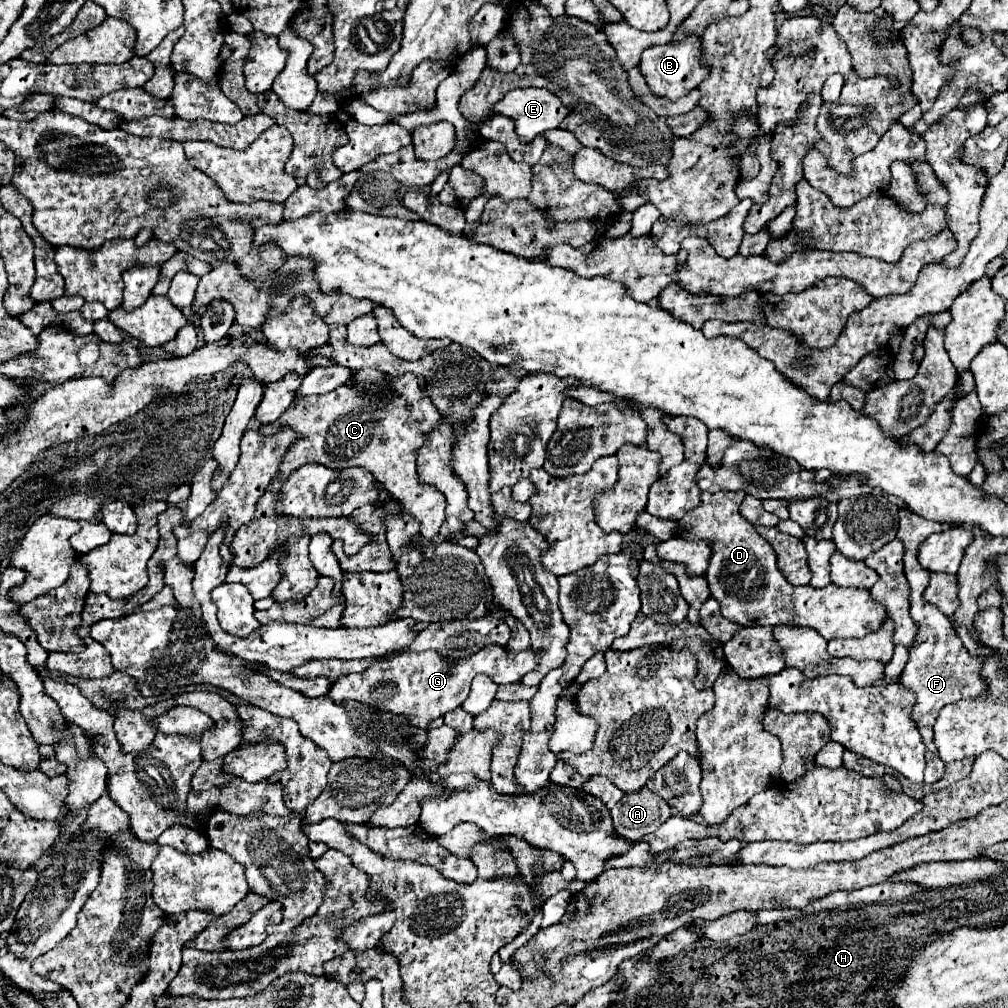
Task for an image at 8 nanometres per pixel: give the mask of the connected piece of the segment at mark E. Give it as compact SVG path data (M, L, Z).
M513 89L495 105L495 113L511 117L517 123L519 141L527 143L535 135L559 127L569 109L547 89Z

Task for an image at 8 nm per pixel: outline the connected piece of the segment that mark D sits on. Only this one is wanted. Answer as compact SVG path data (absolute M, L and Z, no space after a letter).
M719 491L719 493L701 493L701 505L685 513L681 521L677 521L677 535L683 539L707 539L713 547L713 557L709 561L709 569L705 573L711 589L711 597L715 597L721 605L723 617L729 621L741 623L745 627L753 625L803 625L811 627L817 633L821 633L827 641L837 639L837 637L863 637L871 631L877 631L887 617L883 607L879 607L867 589L859 587L837 587L837 585L827 585L823 589L815 589L811 585L805 587L793 587L785 575L781 573L777 565L777 555L773 547L759 535L755 533L755 527L747 523L741 513L739 505L743 501L745 493L729 493L729 491Z

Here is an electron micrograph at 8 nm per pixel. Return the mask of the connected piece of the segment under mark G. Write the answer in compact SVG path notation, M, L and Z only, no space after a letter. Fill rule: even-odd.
M495 643L485 645L477 653L463 659L449 659L431 649L421 653L401 651L397 655L373 661L373 665L363 673L349 673L343 679L337 679L329 689L329 697L337 705L343 705L347 701L359 701L363 705L373 707L375 711L405 715L411 721L411 725L425 729L435 717L441 717L447 711L457 709L467 699L469 687L475 675L485 673L497 685L519 683L523 675L537 669L541 655L543 655L543 649L509 651L507 647L495 645Z

